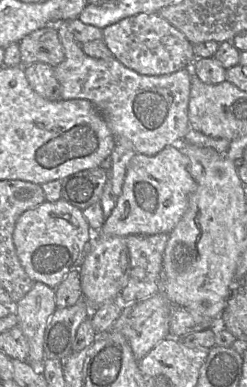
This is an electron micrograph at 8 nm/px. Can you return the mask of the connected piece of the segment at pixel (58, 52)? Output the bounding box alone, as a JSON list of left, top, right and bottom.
[19,26,64,66]

